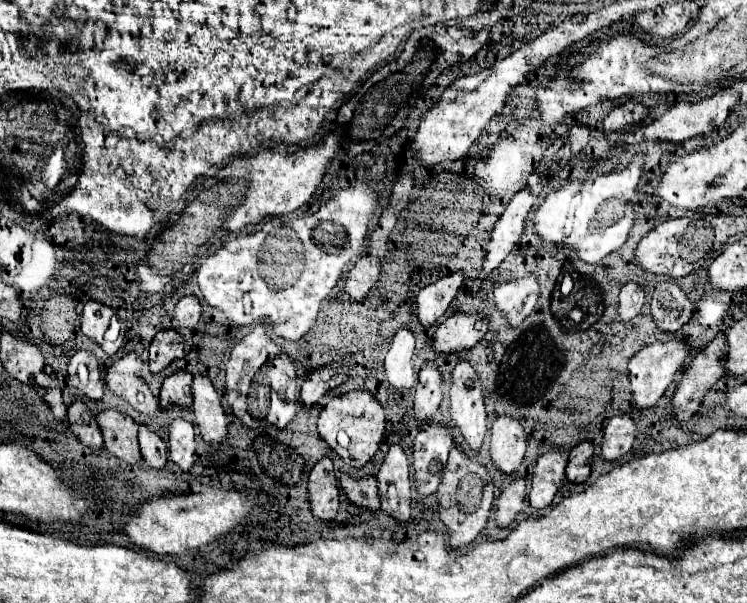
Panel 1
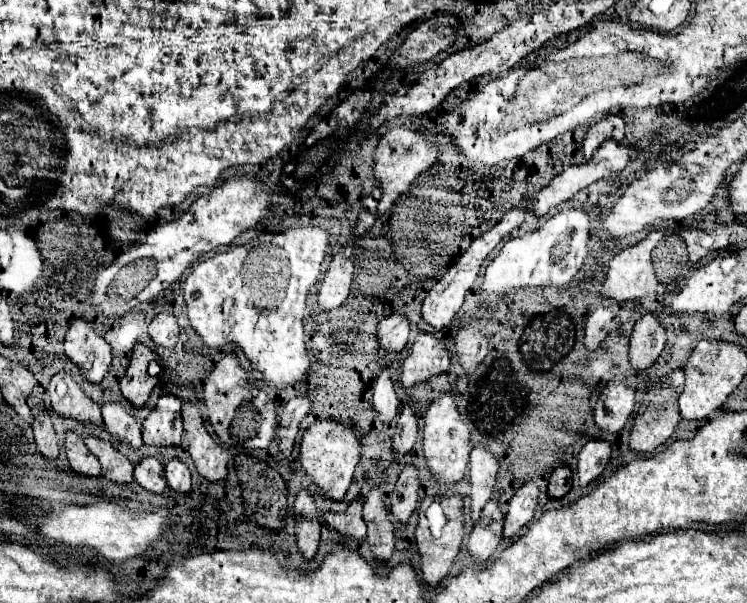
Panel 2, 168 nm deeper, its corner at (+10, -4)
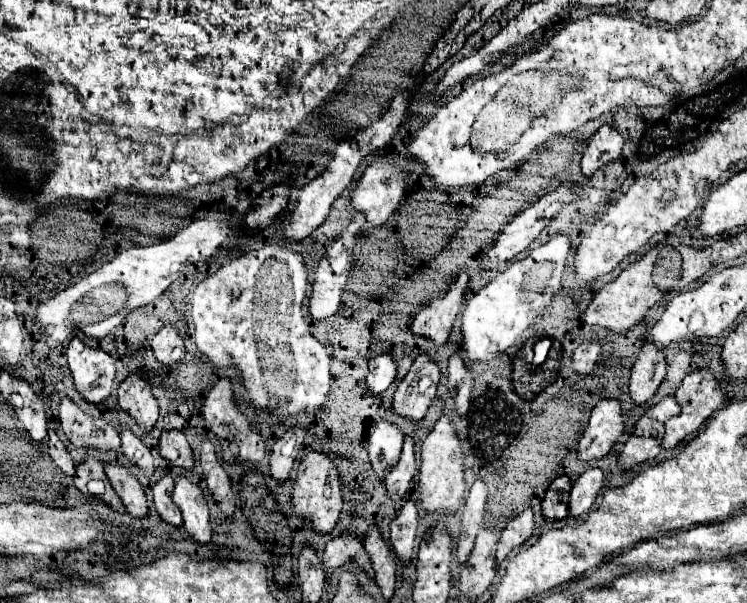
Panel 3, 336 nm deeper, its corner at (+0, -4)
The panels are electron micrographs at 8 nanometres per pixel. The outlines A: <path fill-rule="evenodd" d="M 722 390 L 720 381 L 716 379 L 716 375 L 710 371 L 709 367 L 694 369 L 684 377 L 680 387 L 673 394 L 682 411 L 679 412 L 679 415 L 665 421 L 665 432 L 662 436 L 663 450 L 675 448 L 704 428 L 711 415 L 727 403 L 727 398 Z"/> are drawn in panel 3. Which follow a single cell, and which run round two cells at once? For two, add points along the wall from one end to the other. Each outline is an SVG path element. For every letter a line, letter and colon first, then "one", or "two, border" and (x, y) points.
A: one

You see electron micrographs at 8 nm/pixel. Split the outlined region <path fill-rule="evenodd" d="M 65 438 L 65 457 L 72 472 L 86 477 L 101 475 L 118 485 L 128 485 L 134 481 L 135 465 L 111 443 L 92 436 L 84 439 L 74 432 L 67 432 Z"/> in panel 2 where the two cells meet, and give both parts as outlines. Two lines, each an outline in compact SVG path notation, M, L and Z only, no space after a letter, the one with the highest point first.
M67 432L65 438L65 457L72 472L86 477L100 477L100 462L84 444L85 439L74 432Z
M86 437L84 444L101 465L101 476L118 485L128 485L134 481L135 465L119 453L111 443L97 437Z

